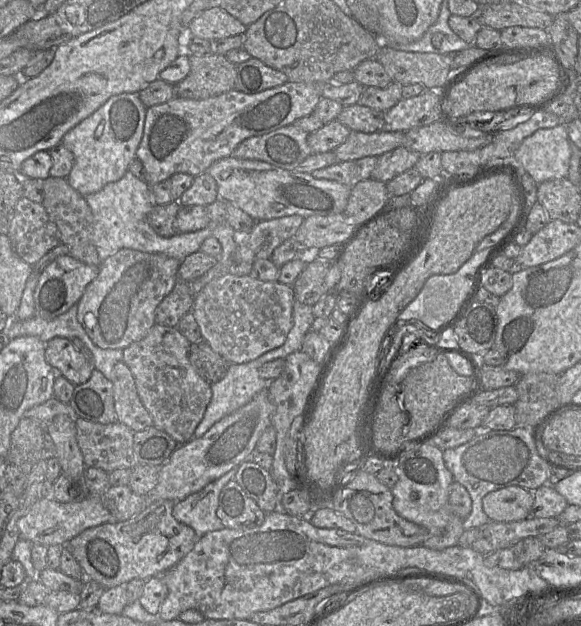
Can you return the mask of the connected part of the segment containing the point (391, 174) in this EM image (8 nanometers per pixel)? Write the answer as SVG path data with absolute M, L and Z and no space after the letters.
M404 146L384 153L377 159L376 166L371 173L371 178L387 183L403 172L414 168L420 154Z

